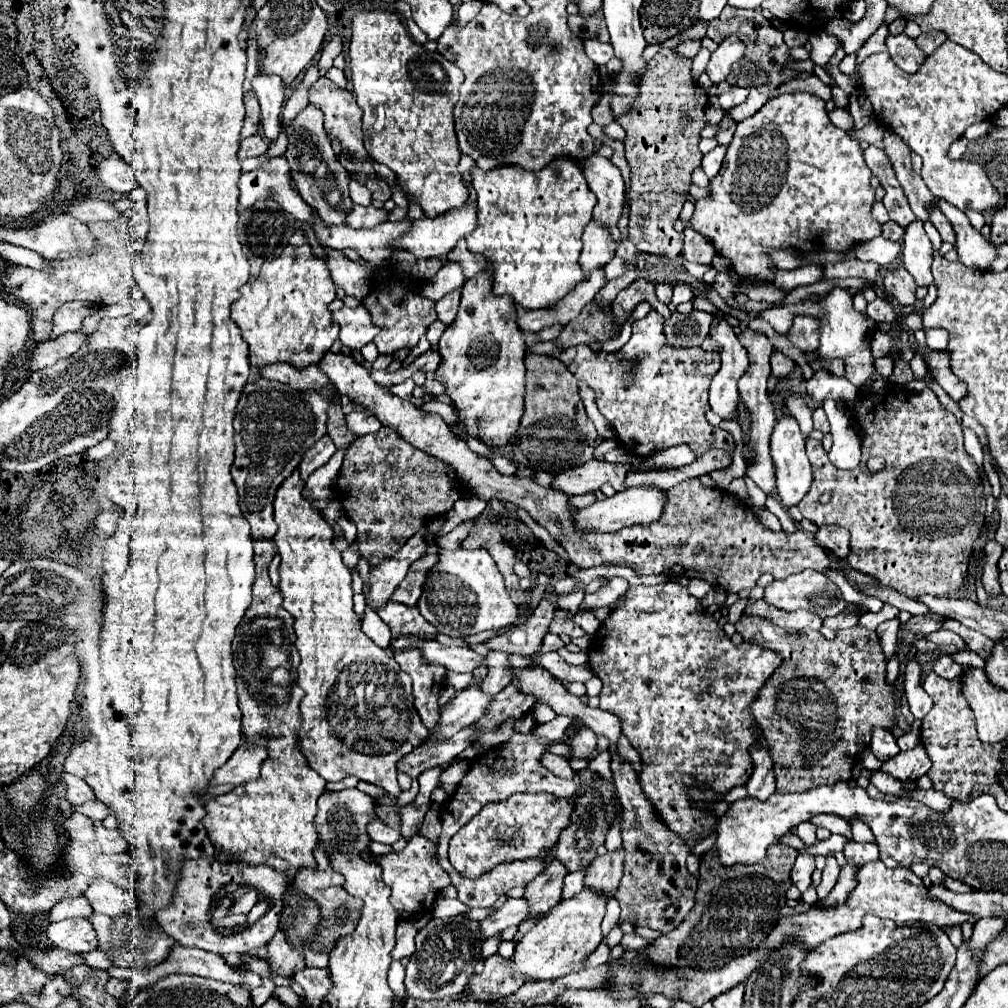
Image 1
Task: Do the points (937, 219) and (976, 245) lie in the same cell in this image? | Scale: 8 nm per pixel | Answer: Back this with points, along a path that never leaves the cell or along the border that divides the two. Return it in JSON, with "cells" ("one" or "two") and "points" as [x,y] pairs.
{"cells":"two","points":[[935,204],[937,204],[940,211],[946,216],[946,219],[952,224],[954,233],[956,233],[955,244]]}

